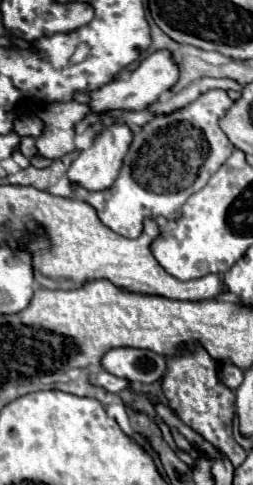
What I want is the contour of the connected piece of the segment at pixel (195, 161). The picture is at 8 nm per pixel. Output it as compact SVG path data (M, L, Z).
M213 89L179 111L155 117L133 137L131 149L123 159L121 173L113 187L89 193L73 185L73 191L97 209L99 219L109 229L123 237L137 237L143 229L141 223L145 217L175 217L189 195L197 193L235 151L227 135L219 129L219 117L225 115L231 103L233 101L225 91Z

